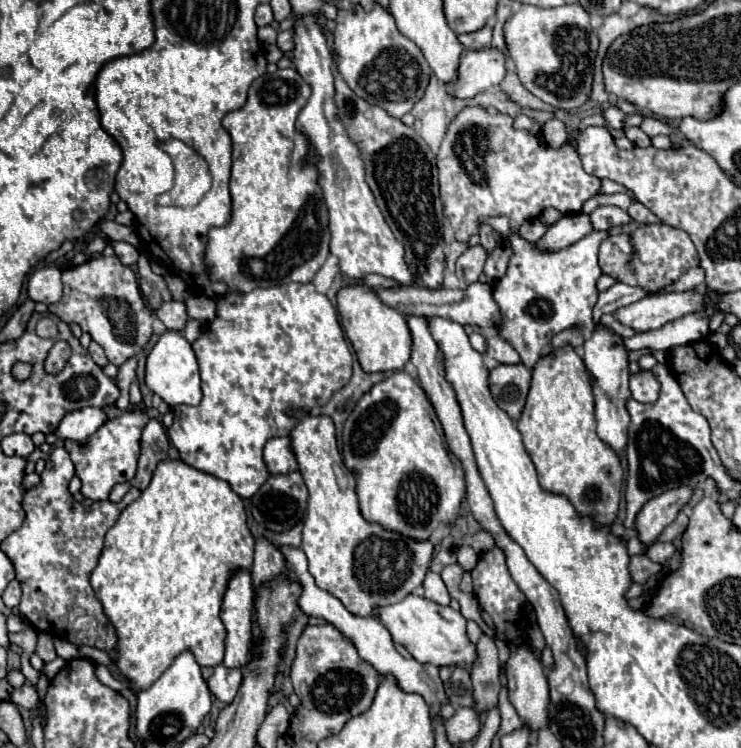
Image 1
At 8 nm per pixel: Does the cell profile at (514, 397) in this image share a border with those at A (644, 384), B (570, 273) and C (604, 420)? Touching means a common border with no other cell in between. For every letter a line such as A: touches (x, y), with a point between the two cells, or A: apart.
A: apart
B: touches (525, 366)
C: apart

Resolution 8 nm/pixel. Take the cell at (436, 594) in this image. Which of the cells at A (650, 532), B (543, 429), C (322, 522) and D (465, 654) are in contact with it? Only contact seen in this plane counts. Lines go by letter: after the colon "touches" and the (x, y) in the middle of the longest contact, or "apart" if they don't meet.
A: apart
B: apart
C: touches (424, 578)
D: touches (433, 601)

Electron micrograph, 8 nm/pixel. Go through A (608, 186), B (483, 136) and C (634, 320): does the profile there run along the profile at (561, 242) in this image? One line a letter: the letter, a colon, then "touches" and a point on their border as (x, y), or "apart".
A: apart
B: touches (572, 213)
C: apart

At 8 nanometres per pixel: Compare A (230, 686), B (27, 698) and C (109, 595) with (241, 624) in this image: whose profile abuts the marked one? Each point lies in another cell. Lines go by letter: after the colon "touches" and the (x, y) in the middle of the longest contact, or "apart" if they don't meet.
A: touches (233, 667)
B: apart
C: touches (221, 606)

